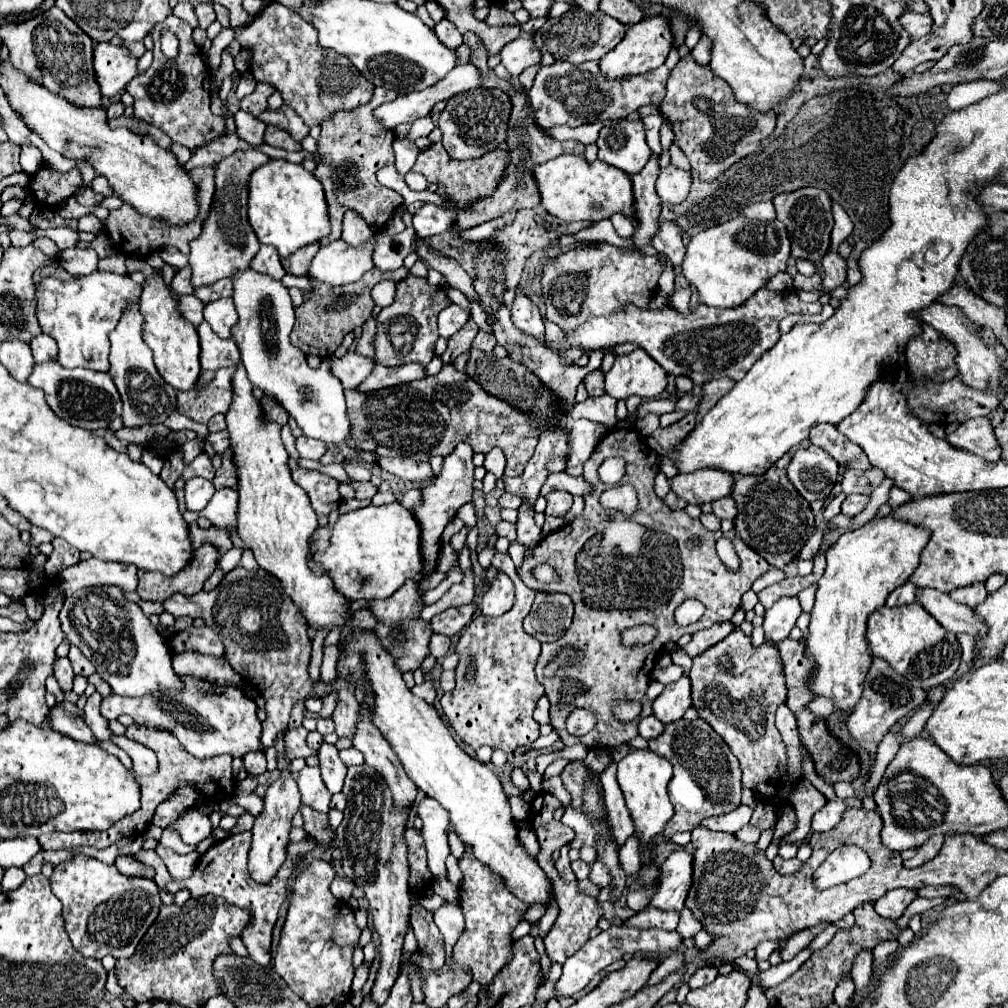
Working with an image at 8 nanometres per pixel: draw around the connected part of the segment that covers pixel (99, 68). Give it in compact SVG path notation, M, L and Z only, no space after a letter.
M111 42L95 44L93 70L101 90L101 96L117 96L137 74L137 58L127 52L125 46L113 46Z

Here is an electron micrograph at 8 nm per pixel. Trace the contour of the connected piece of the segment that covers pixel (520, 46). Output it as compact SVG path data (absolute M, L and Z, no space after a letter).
M517 38L501 50L501 64L513 78L517 78L525 68L535 66L539 60L539 50L531 38Z

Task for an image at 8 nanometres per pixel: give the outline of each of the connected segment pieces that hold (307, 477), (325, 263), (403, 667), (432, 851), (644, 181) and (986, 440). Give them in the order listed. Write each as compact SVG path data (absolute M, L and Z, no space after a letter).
M289 460L293 480L307 492L311 506L317 514L329 514L331 510L339 508L341 496L337 492L337 480L331 476L325 476L315 470L305 470L297 464L297 460Z
M375 234L363 248L351 248L343 240L335 240L327 246L321 246L315 258L307 268L307 278L325 282L329 286L343 286L347 282L359 280L365 272L373 268L371 248Z
M407 580L403 588L399 588L393 596L387 600L371 600L367 602L369 612L377 618L377 626L373 632L381 640L383 648L393 656L395 666L399 668L401 674L405 672L415 672L421 662L429 656L429 638L433 634L431 624L421 620L421 610L423 610L423 590L419 590L417 580Z
M421 798L417 816L423 820L423 838L429 854L429 868L435 878L445 878L445 858L449 856L447 844L447 812L437 800Z
M653 154L645 168L635 174L633 180L633 200L635 200L635 218L637 228L633 234L633 246L643 248L649 246L655 232L659 230L659 214L661 214L661 200L655 192L655 176L659 172L659 156Z
M985 416L961 422L959 428L953 434L949 434L945 440L955 448L977 454L985 460L1001 458L1001 448L999 448L999 442L995 440L993 426Z

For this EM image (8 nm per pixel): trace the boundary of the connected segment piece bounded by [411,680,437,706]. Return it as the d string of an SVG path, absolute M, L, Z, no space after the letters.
M425 680L421 686L413 686L413 690L411 690L415 696L419 696L419 698L423 698L423 700L427 700L427 704L435 704L435 696L437 696L437 692L435 692L435 688L433 688L433 682L431 680Z

